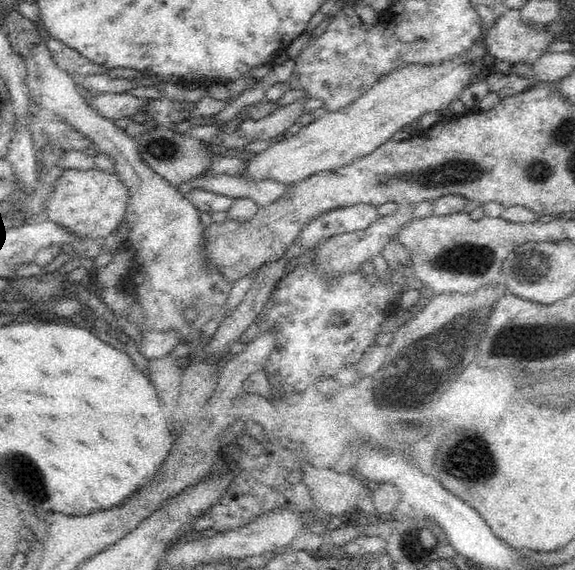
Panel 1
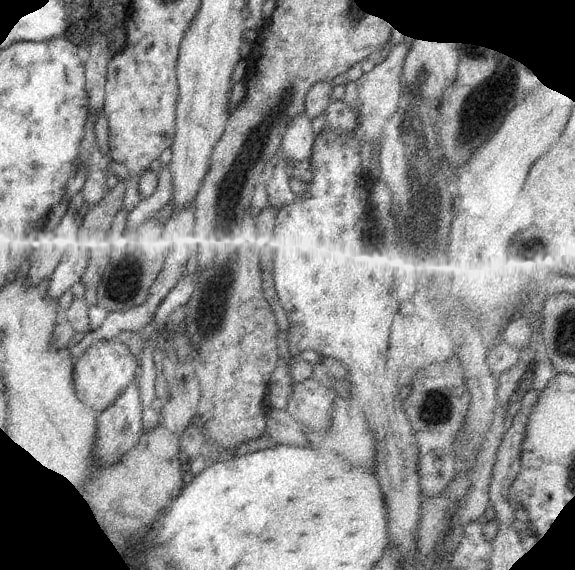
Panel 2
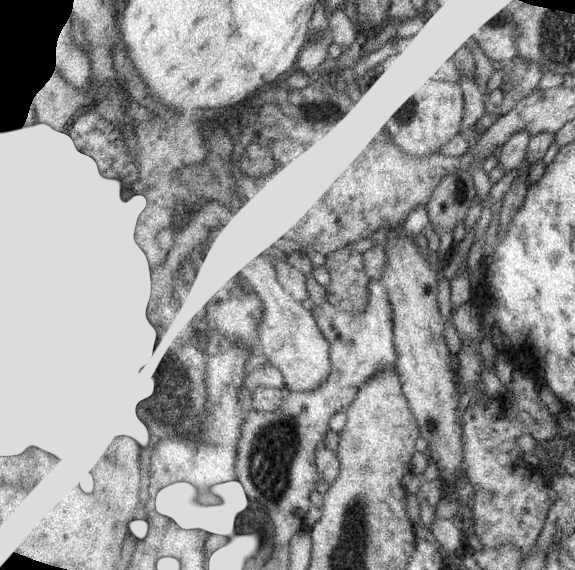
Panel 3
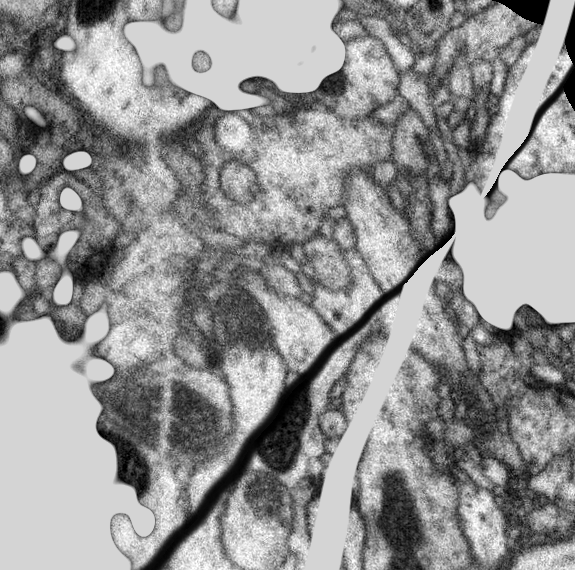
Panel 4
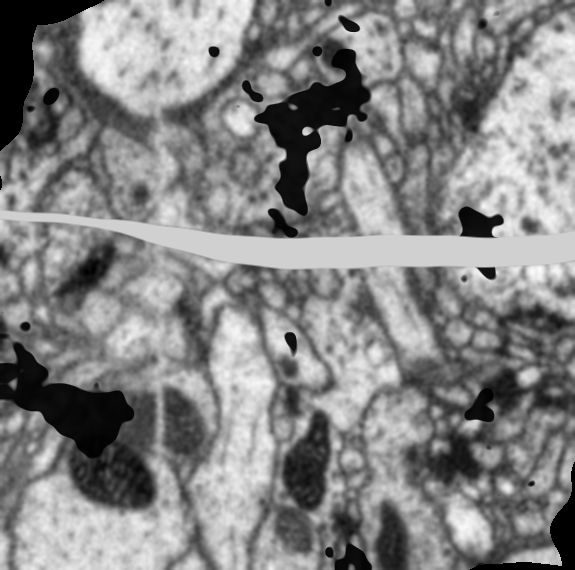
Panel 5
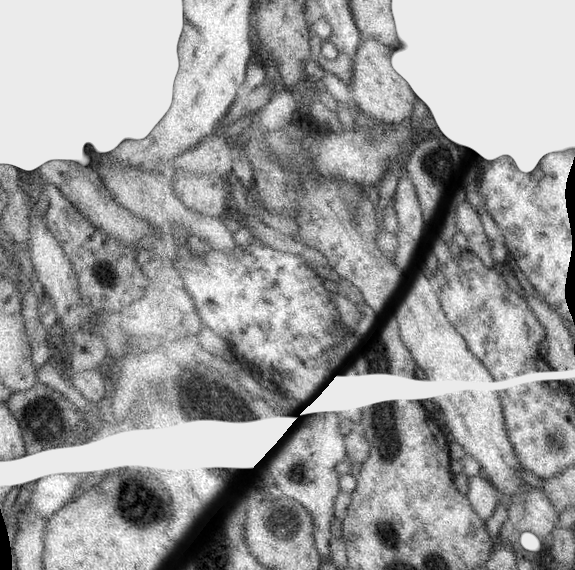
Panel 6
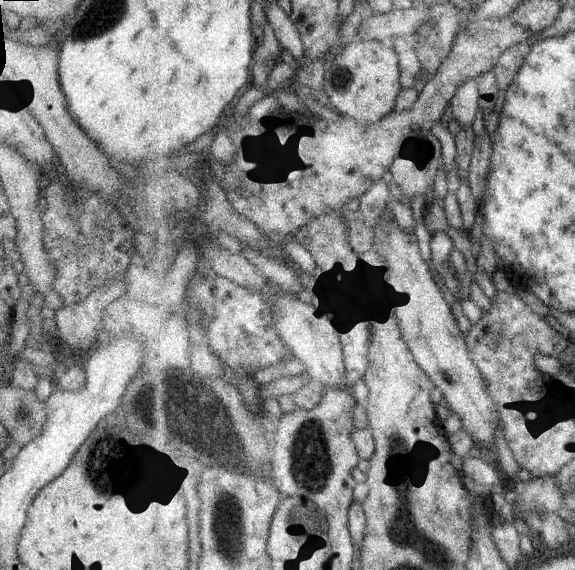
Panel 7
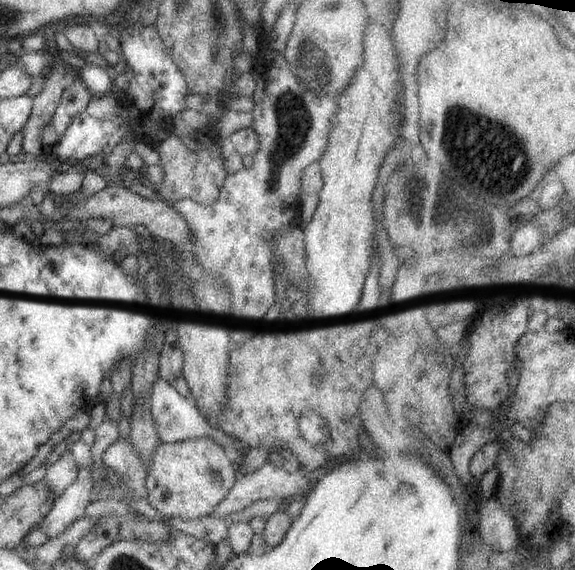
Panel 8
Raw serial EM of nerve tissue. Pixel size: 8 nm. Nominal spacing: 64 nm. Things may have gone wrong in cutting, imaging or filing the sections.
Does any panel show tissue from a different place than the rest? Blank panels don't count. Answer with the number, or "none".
none

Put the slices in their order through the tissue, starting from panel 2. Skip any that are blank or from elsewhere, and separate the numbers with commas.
2, 6, 1, 7, 3, 4, 5, 8

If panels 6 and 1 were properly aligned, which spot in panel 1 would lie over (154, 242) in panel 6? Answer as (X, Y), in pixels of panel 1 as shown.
(250, 425)

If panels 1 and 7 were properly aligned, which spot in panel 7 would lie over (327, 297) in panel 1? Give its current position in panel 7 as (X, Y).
(276, 325)

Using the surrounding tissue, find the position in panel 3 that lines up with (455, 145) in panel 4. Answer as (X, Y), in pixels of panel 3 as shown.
(492, 194)

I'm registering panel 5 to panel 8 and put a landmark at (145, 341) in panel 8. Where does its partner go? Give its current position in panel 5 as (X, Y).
(419, 177)

